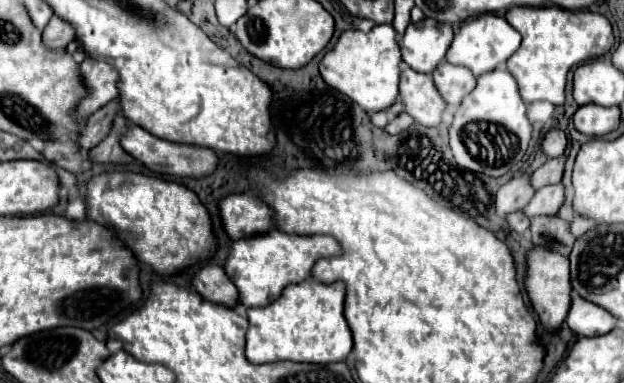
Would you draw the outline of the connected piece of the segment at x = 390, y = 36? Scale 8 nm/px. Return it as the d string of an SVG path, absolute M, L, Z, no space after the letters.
M375 25L369 33L357 29L345 31L339 37L337 45L325 53L319 71L325 83L345 93L363 111L375 113L389 109L399 97L401 79L401 51L397 45L397 33L393 25Z

